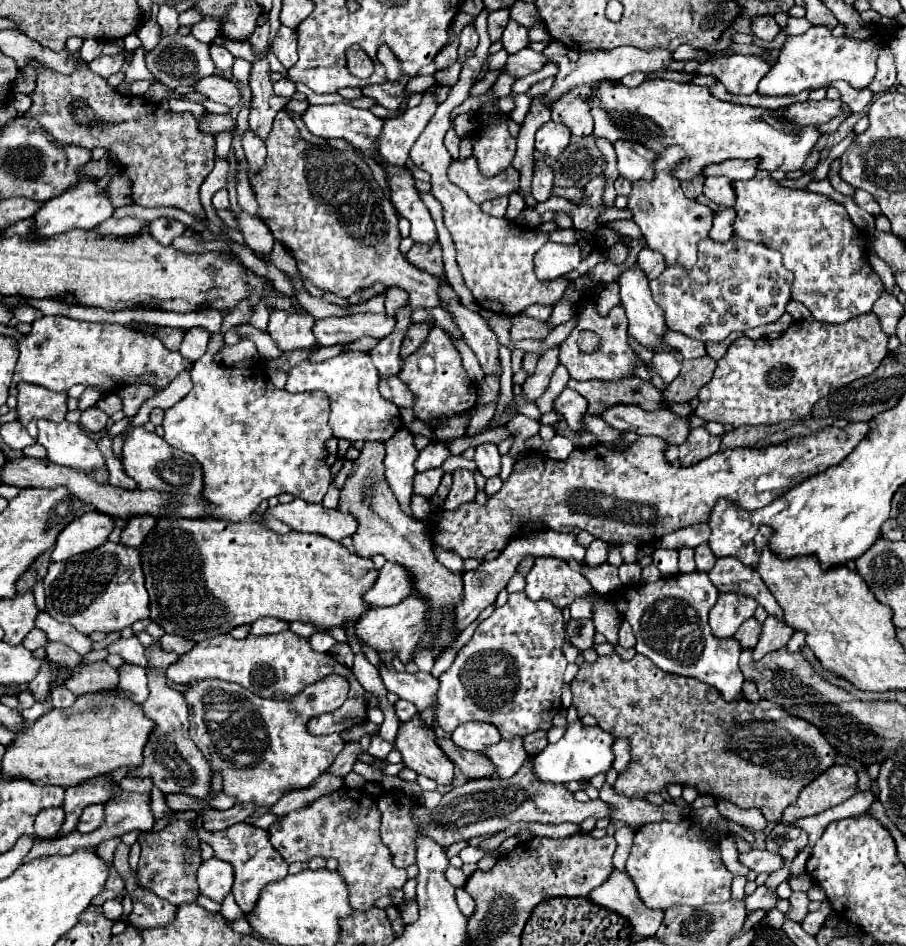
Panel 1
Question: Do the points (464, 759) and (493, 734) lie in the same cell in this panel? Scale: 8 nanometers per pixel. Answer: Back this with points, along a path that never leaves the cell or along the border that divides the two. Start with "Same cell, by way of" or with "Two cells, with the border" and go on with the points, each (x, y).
Two cells, with the border (449, 737), (452, 739), (452, 742), (456, 746), (459, 746), (461, 749), (471, 749), (473, 753), (484, 753)

